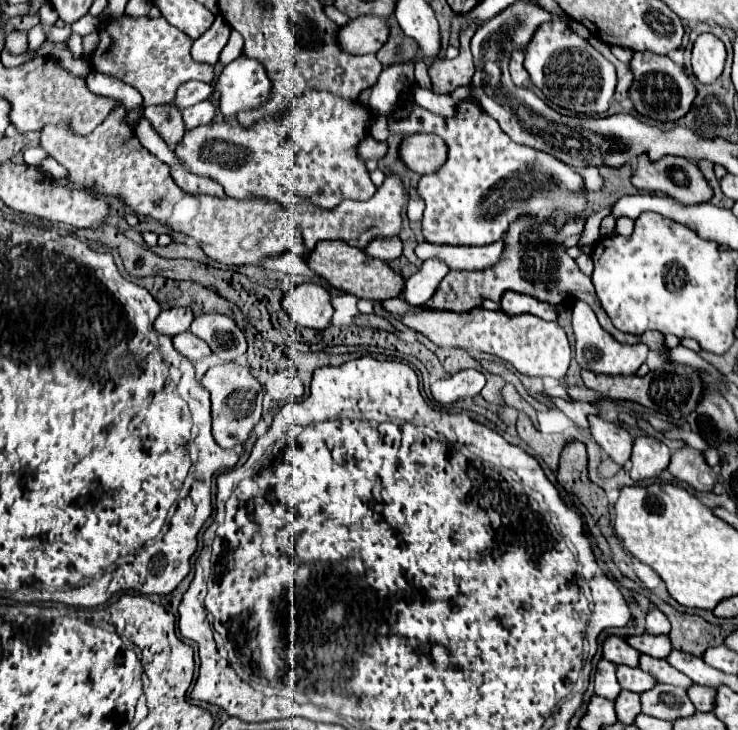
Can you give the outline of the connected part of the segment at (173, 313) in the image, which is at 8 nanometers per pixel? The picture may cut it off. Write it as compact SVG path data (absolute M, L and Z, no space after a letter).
M175 307L169 311L163 311L157 321L155 321L155 329L163 335L175 337L175 333L185 333L189 331L191 323L193 323L193 311L189 307Z

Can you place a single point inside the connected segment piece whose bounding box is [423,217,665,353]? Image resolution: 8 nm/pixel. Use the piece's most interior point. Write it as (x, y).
(534, 264)

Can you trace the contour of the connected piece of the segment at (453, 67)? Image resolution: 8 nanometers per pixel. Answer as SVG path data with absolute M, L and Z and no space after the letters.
M475 21L463 28L460 34L460 49L457 59L437 59L429 67L431 77L431 89L439 95L449 95L461 85L469 85L475 67L473 67L473 56L470 51L470 40L482 21Z

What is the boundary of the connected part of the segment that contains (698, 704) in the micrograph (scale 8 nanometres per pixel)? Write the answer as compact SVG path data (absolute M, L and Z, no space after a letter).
M691 685L689 687L689 699L693 701L697 711L709 713L713 711L713 701L715 701L715 689L701 687L701 685Z

